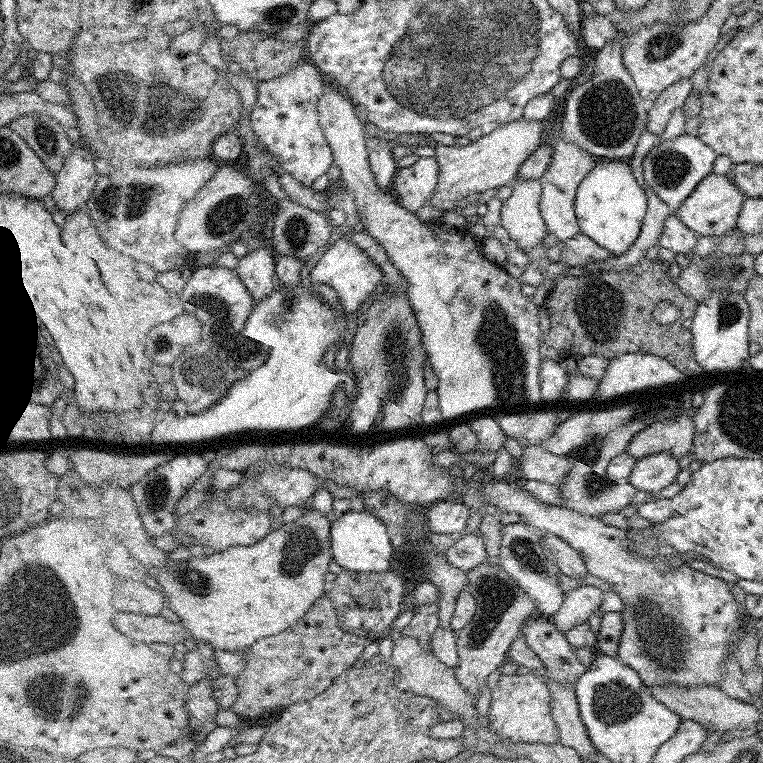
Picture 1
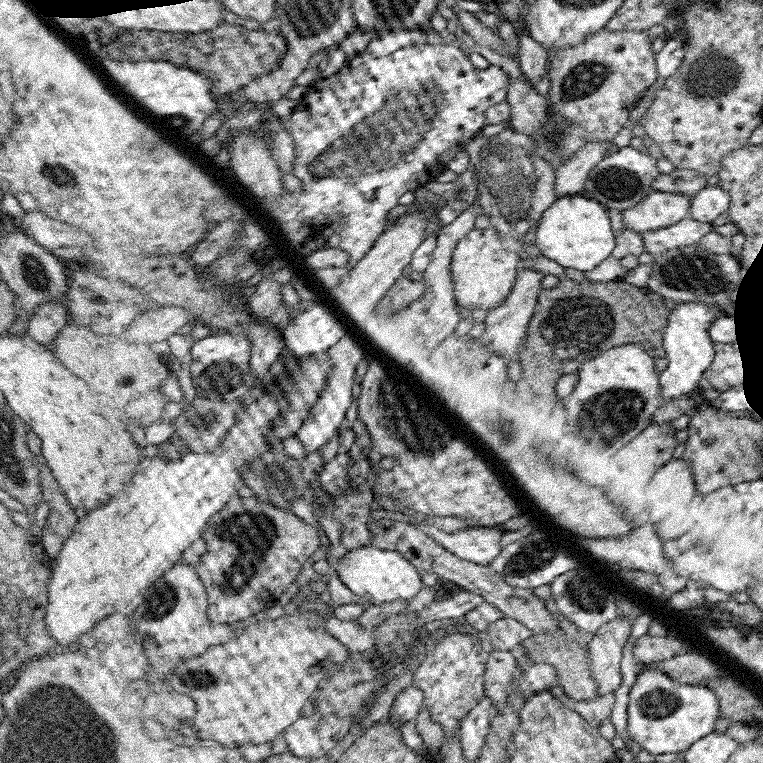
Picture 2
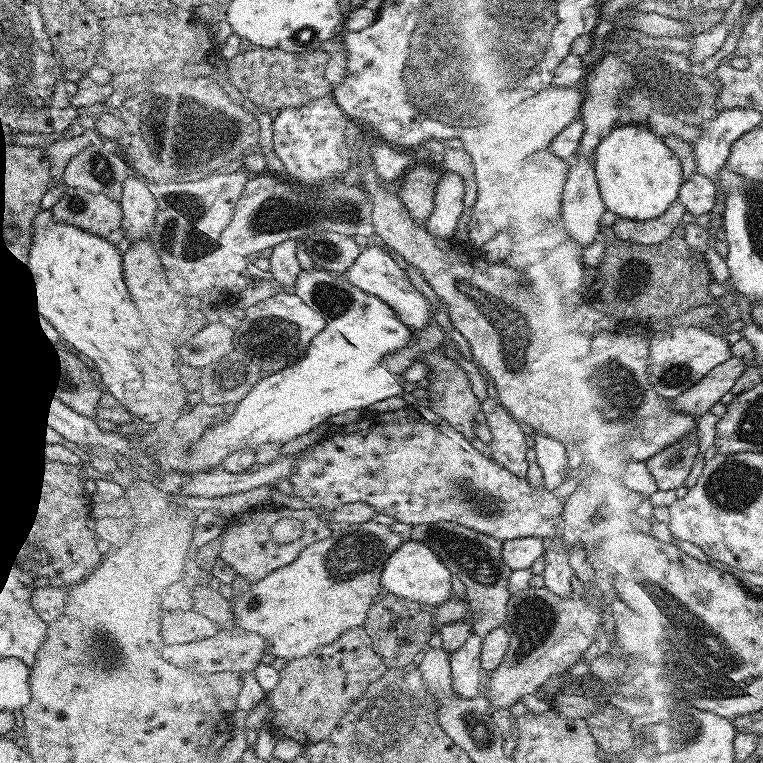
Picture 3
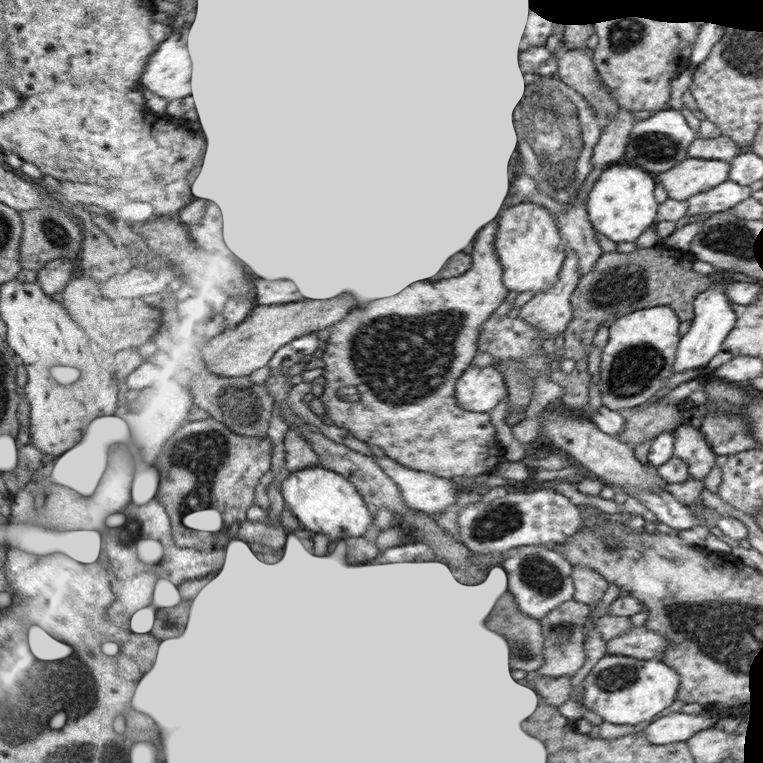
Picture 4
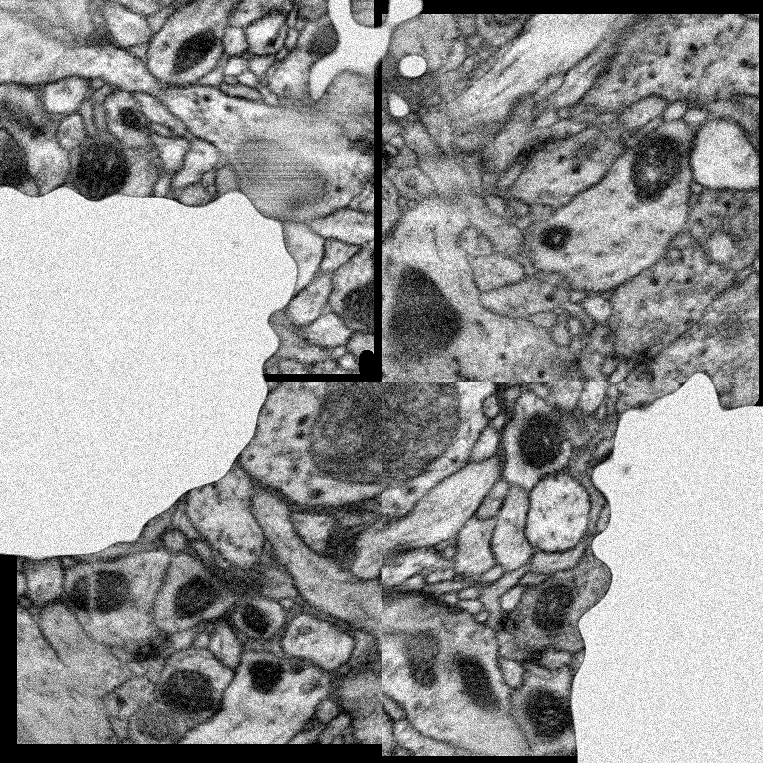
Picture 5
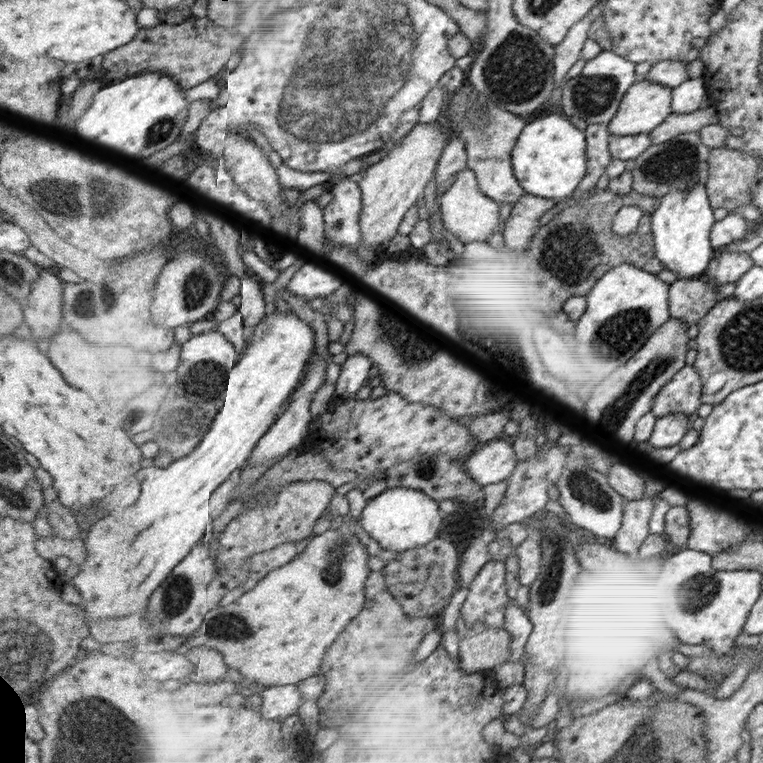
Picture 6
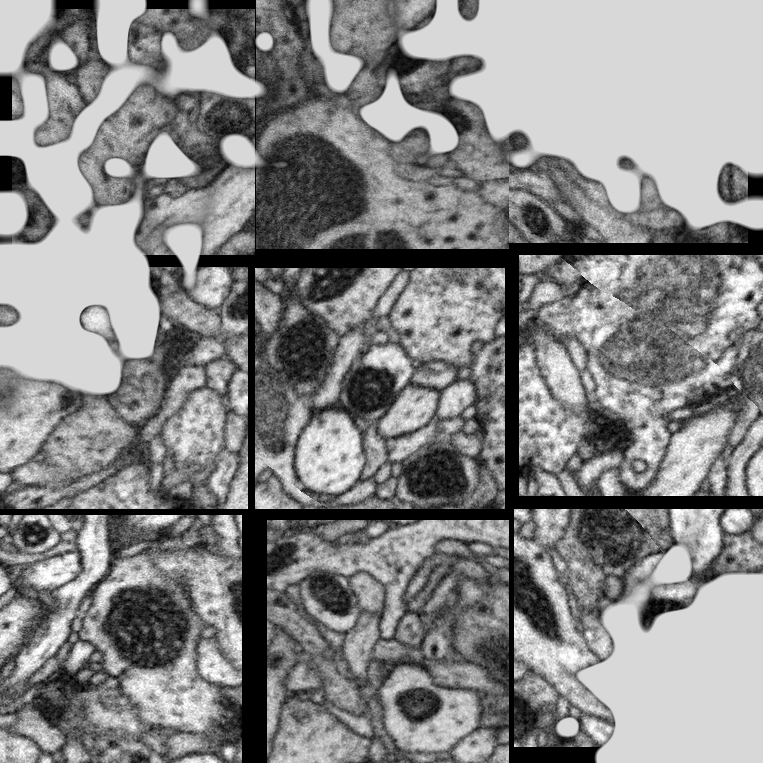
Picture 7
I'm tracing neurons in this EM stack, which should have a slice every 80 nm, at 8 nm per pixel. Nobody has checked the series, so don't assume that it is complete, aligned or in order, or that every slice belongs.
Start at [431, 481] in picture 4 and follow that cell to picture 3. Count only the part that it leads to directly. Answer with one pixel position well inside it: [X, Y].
[521, 554]

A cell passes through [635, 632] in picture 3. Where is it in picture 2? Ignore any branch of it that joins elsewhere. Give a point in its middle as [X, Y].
[606, 649]

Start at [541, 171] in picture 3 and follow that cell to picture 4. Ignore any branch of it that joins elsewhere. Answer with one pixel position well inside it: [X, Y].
[530, 243]

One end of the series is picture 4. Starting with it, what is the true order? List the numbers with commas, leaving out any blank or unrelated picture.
4, 2, 7, 6, 1, 5, 3

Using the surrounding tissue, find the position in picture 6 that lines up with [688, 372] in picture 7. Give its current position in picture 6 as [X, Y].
[366, 115]

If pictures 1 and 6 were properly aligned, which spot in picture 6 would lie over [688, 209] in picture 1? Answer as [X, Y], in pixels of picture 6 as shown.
[624, 118]

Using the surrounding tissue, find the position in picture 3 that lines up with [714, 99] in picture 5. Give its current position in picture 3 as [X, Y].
[423, 519]

